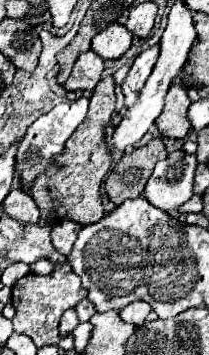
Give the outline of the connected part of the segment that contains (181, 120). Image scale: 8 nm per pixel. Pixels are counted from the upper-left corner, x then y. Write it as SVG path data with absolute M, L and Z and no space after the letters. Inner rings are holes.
M171 85L165 95L165 107L159 119L155 121L163 137L171 137L171 139L187 137L191 129L191 123L187 119L189 105L191 105L191 99L187 97L187 89L183 85Z

